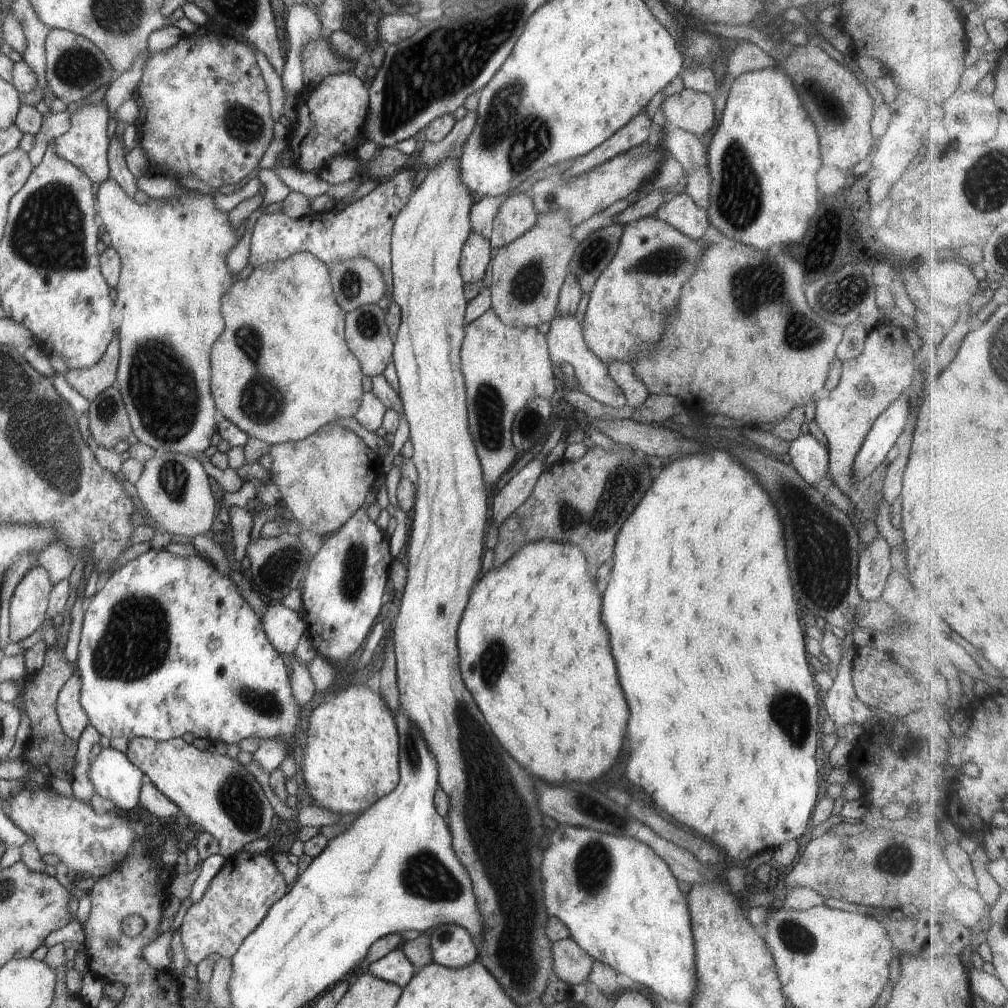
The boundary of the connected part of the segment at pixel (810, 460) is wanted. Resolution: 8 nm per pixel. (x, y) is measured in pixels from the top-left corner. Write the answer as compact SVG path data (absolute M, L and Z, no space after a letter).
M800 433L789 447L791 463L796 467L800 476L808 484L821 487L828 476L829 454L828 449L810 433Z

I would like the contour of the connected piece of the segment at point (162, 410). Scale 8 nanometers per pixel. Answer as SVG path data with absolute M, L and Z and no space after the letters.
M106 179L95 188L97 214L99 224L106 226L106 232L110 234L112 247L120 255L121 273L118 284L114 287L118 293L116 296L116 306L122 312L122 324L120 324L119 338L119 363L117 366L117 380L126 410L129 414L132 430L138 440L150 448L158 450L164 448L173 453L192 454L204 459L204 451L212 444L212 435L216 432L219 421L219 413L215 407L215 400L210 388L210 350L212 350L216 339L224 332L225 320L221 313L221 298L228 292L234 284L234 278L227 267L227 254L238 244L236 231L238 228L232 224L228 213L219 211L215 205L214 196L203 195L196 190L182 188L182 192L172 198L157 199L149 197L148 203L140 204L134 197L128 196L124 189L114 180Z

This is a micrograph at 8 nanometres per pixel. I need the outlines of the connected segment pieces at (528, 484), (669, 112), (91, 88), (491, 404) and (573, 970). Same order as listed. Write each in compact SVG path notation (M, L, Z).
M540 452L518 474L510 478L510 481L498 492L494 498L494 504L492 504L494 524L502 525L514 511L517 511L526 502L538 477L545 469L545 459L546 457L544 458Z
M683 89L678 94L665 98L661 104L666 125L703 137L714 122L713 96L694 90Z
M52 29L45 40L47 88L64 103L83 101L100 86L110 86L114 68L106 55L90 39L66 29Z
M492 308L465 325L465 337L461 346L461 371L465 376L467 390L469 429L488 488L494 487L500 476L514 465L521 454L513 443L512 427L516 413L531 400L538 397L550 400L554 394L556 386L552 365L547 338L536 327L506 326Z
M568 937L552 943L553 970L556 976L571 985L587 982L594 959Z

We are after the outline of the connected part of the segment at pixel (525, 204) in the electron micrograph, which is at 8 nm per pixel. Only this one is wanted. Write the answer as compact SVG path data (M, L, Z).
M526 192L504 197L493 222L489 241L493 248L502 248L521 237L537 223L537 210Z

